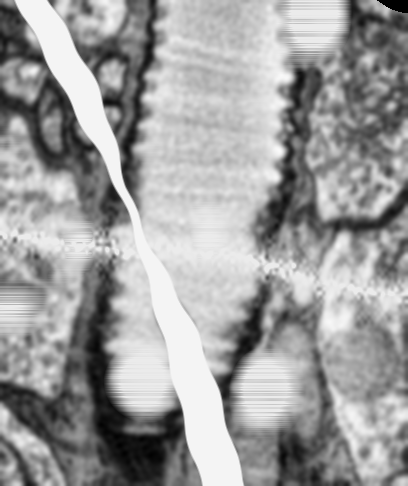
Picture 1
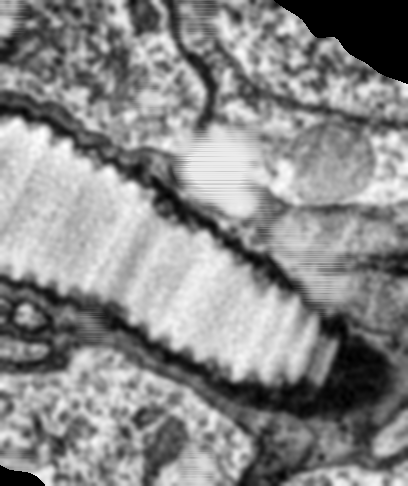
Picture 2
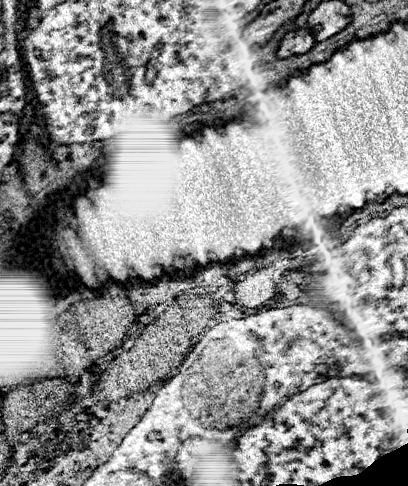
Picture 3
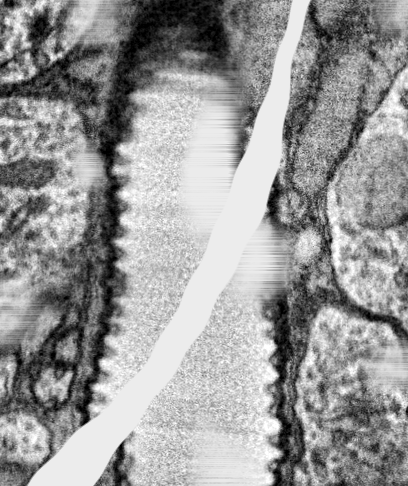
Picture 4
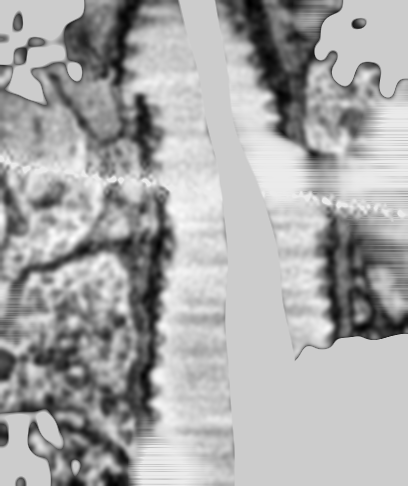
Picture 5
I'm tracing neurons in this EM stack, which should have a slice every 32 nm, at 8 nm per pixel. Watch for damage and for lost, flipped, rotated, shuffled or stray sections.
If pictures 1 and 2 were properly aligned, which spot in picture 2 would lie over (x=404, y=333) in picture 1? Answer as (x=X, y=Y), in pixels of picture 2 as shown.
(x=316, y=112)

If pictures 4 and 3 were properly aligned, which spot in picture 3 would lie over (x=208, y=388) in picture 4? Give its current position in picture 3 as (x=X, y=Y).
(x=351, y=136)

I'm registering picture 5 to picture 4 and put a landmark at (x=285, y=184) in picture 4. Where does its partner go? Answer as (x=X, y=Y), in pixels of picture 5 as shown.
(x=131, y=131)

